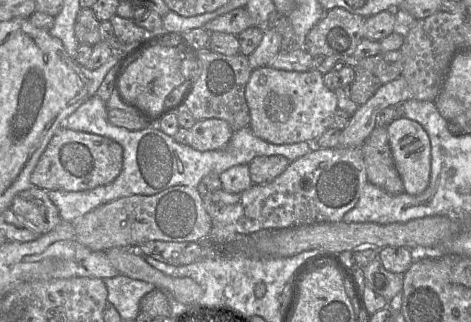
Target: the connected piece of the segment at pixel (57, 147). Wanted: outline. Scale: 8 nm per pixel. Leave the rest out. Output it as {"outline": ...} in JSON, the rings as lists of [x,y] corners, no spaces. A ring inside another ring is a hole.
{"outline":[[[61,127],[41,155],[30,181],[50,190],[85,191],[111,183],[123,166],[123,148],[116,141],[86,132]]]}

